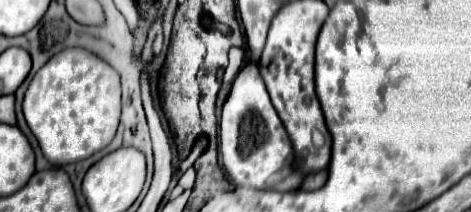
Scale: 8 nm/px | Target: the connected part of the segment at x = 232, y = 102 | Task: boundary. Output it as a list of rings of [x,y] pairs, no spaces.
[[[247,63],[233,81],[221,111],[219,141],[223,167],[233,185],[271,191],[295,191],[301,187],[303,173],[293,167],[293,143],[269,99],[259,69],[253,63]]]

